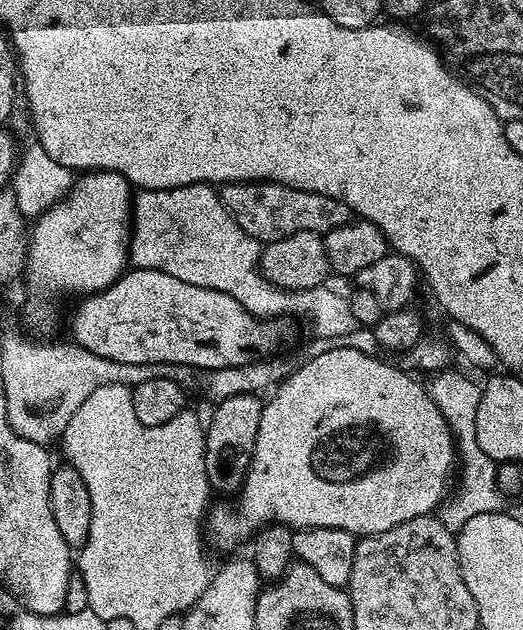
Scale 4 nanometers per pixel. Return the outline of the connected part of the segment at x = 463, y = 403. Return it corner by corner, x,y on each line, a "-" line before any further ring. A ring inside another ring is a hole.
454,371
434,372
427,381
429,398
437,404
439,411
445,416
445,422
449,428
455,431
455,444
459,450
460,460
465,460
465,474
461,477
461,490
457,498
446,500
440,506
439,516
441,522
451,530
459,530
467,519
475,519
480,513
495,513
502,508
502,494
497,492
497,466
490,455
484,454
482,447
476,442
476,427
474,417
476,415
476,403
482,390
473,389
473,385
461,373

